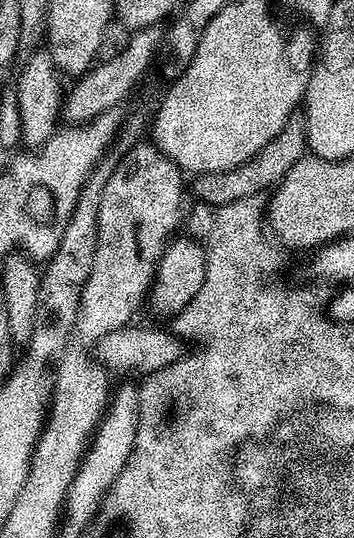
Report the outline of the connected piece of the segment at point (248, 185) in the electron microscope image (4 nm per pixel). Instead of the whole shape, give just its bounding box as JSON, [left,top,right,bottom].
[191,113,308,206]

